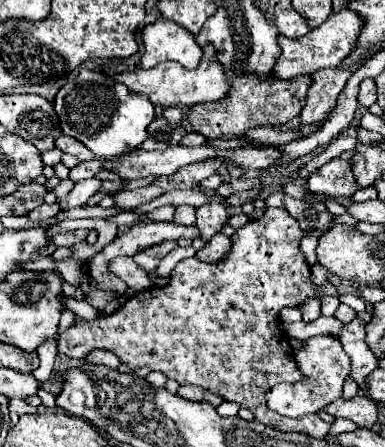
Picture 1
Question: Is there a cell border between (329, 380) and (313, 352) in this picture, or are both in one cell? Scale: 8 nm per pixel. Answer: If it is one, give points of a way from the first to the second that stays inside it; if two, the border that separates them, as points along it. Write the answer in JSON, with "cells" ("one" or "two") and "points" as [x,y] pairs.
{"cells":"one","points":[[326,367]]}

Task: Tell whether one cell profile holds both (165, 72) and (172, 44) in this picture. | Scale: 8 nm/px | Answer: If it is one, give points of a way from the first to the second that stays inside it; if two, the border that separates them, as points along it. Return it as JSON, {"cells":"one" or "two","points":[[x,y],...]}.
{"cells":"two","points":[[141,68],[148,70],[153,69],[160,63],[176,62],[183,65],[186,69],[192,70],[202,62],[202,49]]}

